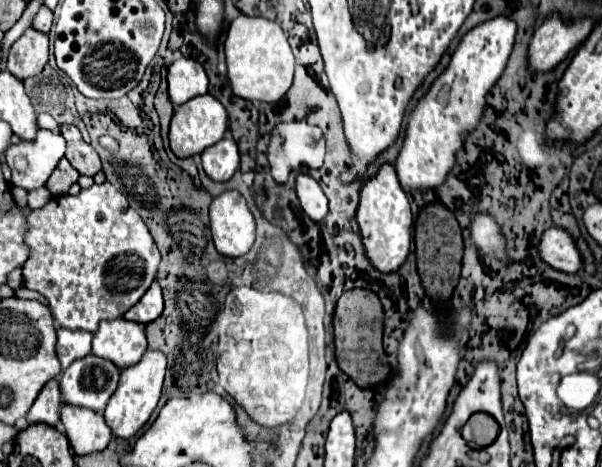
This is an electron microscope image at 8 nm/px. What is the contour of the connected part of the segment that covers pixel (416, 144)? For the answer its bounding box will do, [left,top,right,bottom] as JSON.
[396,16,516,192]

